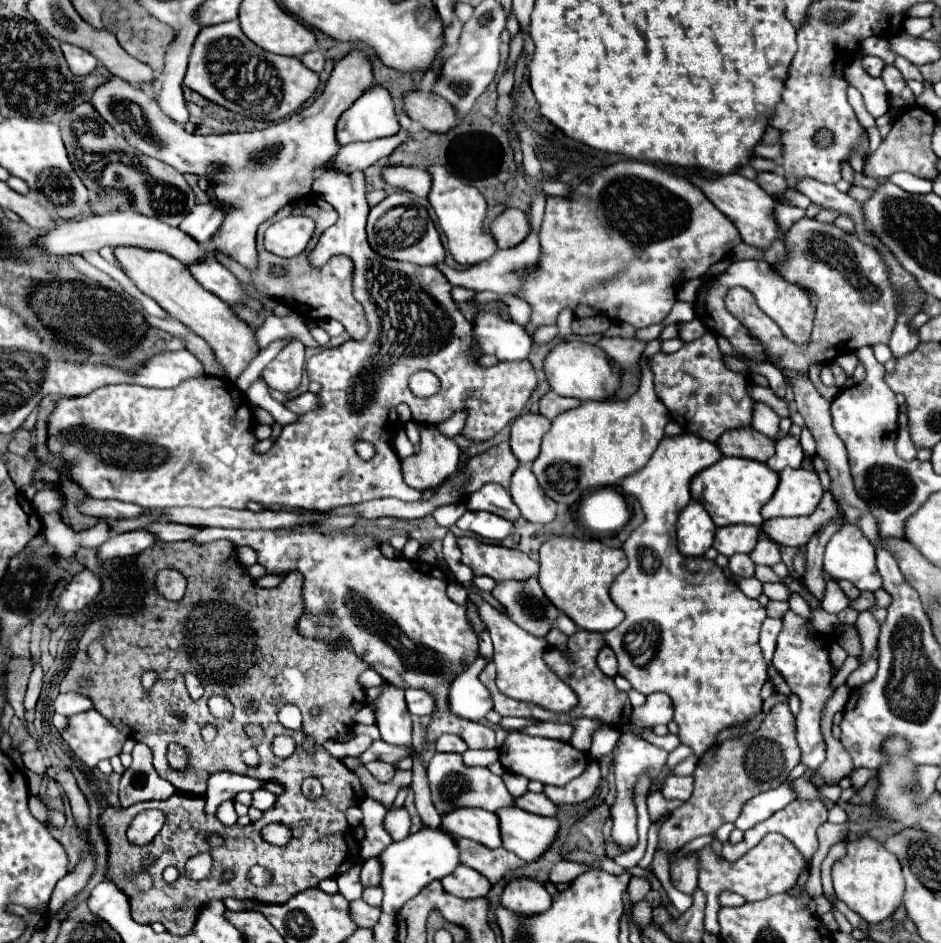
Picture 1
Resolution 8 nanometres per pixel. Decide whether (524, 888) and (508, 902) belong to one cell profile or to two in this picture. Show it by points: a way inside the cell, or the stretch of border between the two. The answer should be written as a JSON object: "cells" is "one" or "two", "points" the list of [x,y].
{"cells":"one","points":[[518,896]]}

